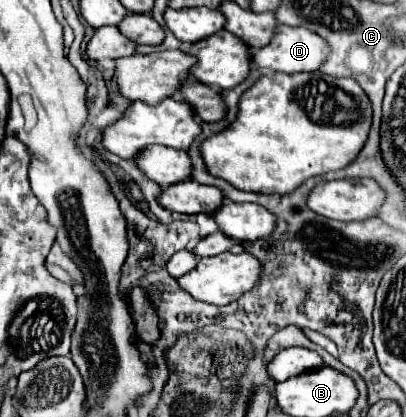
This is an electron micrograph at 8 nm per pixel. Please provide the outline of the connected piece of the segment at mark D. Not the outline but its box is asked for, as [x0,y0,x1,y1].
[251,26,329,74]

